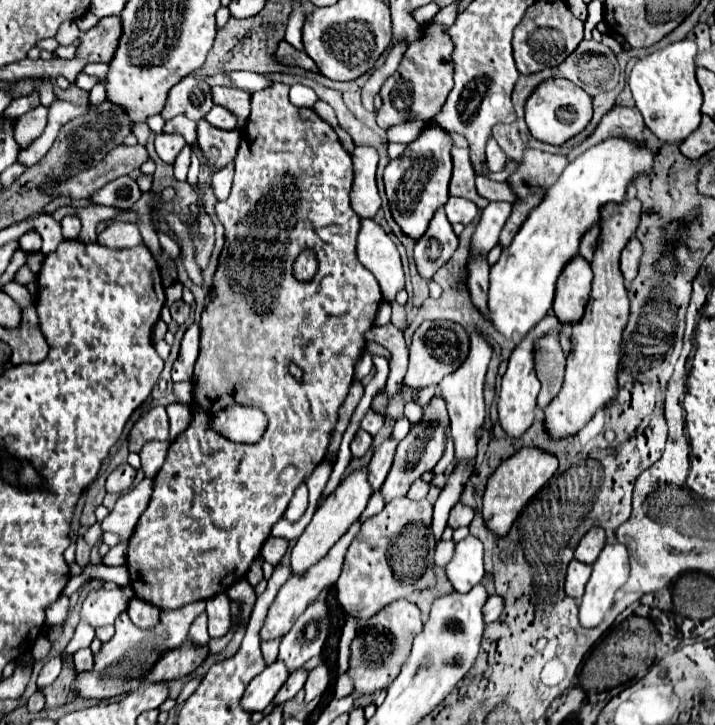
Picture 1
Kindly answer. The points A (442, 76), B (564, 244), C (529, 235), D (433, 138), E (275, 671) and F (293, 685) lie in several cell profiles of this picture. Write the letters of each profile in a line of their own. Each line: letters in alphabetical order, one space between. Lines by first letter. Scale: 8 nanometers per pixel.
A
B C
D
E
F

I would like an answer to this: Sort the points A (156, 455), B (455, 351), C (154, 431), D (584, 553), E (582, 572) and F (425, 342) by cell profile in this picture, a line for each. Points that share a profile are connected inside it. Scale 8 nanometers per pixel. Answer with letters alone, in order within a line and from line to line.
A
B F
C
D
E

